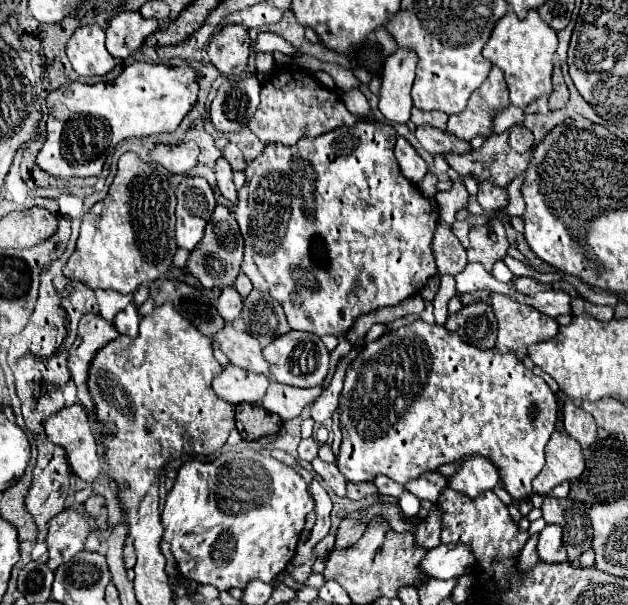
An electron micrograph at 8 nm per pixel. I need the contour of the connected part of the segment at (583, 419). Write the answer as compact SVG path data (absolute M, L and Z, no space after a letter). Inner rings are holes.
M575 402L563 406L563 424L571 438L575 438L583 448L589 448L597 440L595 420Z

